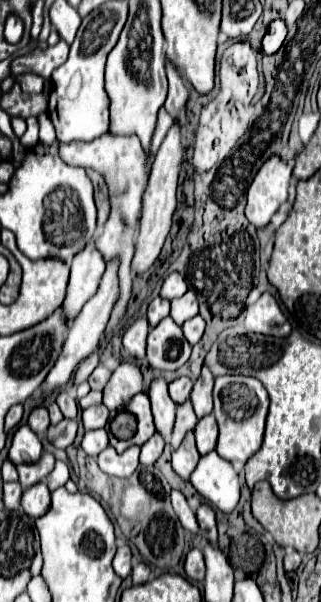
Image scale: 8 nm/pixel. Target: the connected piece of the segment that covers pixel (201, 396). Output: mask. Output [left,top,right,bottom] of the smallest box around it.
[191,365,213,417]

